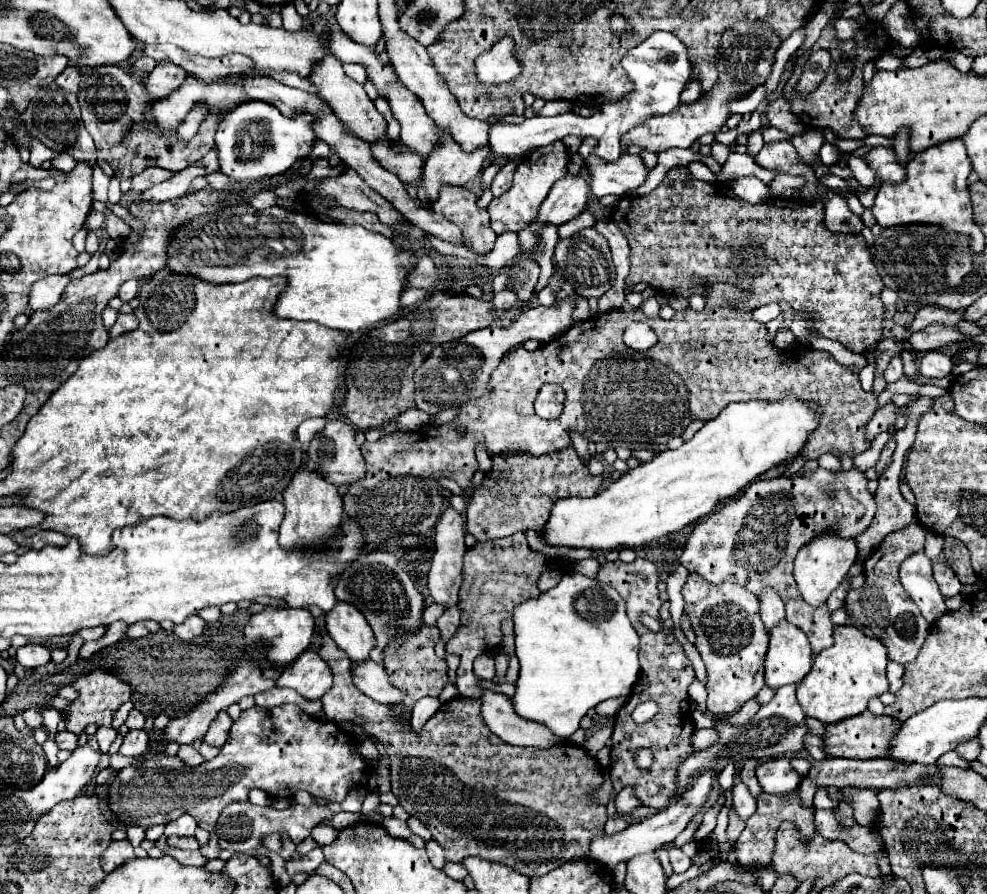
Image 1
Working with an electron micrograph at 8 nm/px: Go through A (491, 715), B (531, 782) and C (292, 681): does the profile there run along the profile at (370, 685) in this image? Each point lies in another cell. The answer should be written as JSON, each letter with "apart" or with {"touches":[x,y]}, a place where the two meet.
{"A":"apart","B":{"touches":[365,693]},"C":"apart"}

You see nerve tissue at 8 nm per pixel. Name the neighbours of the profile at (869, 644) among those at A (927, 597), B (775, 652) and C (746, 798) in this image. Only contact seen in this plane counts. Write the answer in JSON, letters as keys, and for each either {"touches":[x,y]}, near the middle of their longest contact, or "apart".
{"A":"apart","B":{"touches":[809,670]},"C":"apart"}

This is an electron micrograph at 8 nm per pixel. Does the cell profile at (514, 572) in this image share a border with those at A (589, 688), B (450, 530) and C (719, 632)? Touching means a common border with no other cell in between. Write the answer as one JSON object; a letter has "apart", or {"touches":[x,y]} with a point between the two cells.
{"A":{"touches":[523,601]},"B":{"touches":[461,577]},"C":"apart"}

